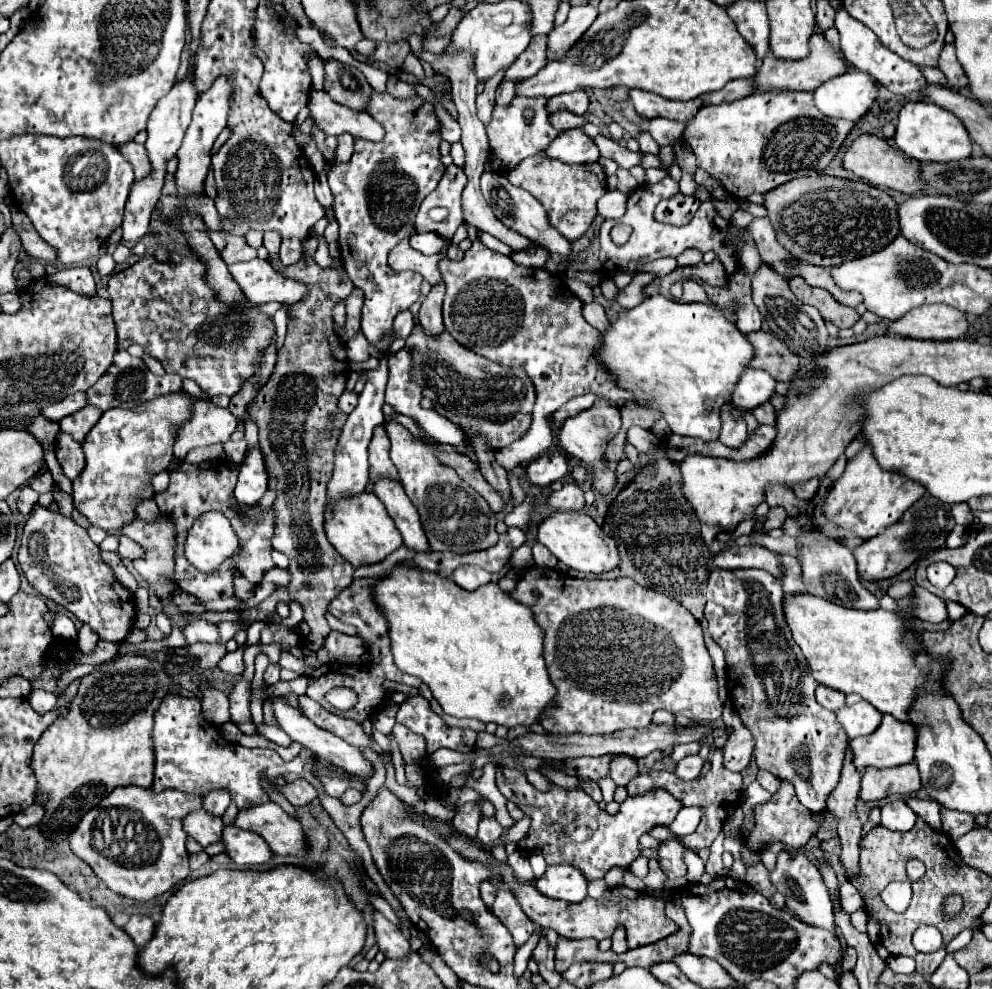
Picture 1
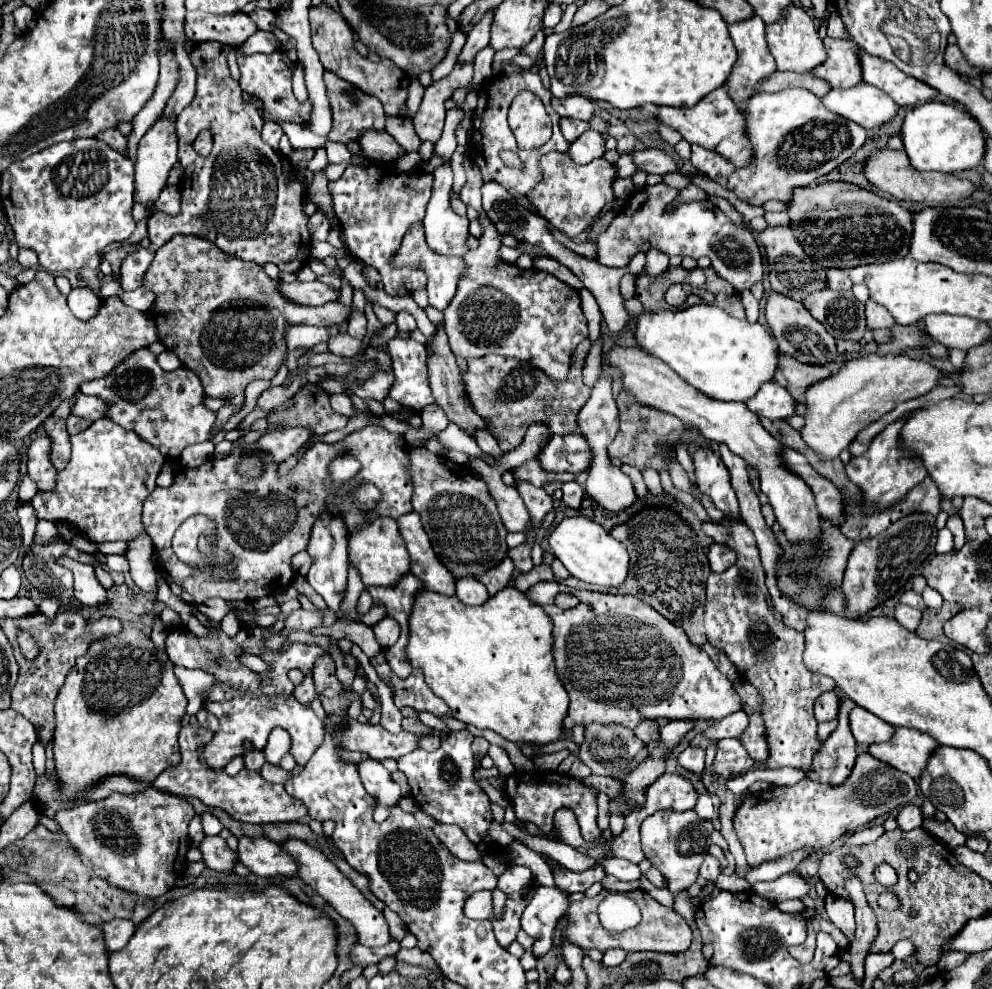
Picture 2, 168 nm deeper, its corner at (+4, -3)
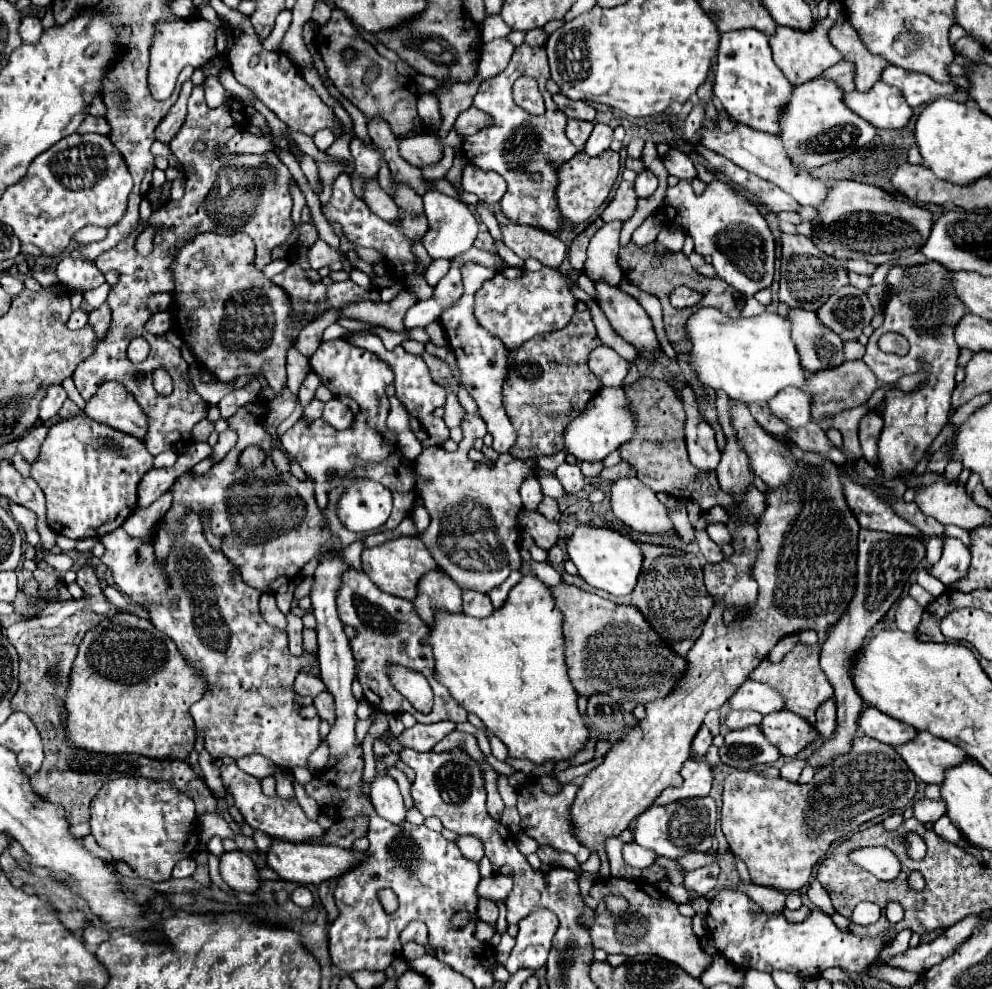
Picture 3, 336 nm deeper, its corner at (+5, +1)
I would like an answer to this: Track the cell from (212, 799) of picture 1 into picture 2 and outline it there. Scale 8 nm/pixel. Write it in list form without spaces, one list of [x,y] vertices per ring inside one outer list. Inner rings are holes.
[[[202,814],[202,826],[206,836],[216,836],[222,830],[222,824],[218,822],[218,818],[210,818],[210,814]]]

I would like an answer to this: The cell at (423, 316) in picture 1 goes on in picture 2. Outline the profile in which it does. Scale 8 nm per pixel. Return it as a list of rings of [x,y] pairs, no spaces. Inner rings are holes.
[[[442,326],[436,332],[436,338],[432,342],[432,352],[428,354],[428,374],[430,374],[430,388],[432,388],[432,394],[436,398],[436,404],[444,408],[444,412],[450,418],[450,422],[454,422],[460,428],[464,428],[470,436],[472,436],[472,428],[484,426],[484,420],[476,412],[472,412],[472,406],[468,402],[468,392],[464,390],[464,380],[460,378],[460,370],[456,366],[456,358],[452,354],[450,346],[448,346],[448,338],[446,338],[446,332],[444,332]]]

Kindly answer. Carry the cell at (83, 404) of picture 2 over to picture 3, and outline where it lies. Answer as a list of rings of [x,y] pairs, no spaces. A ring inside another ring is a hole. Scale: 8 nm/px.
[[[119,382],[101,384],[97,394],[91,396],[91,400],[85,404],[85,414],[99,424],[111,426],[135,438],[143,438],[147,430],[143,410],[135,398],[131,398],[131,394],[119,386]]]

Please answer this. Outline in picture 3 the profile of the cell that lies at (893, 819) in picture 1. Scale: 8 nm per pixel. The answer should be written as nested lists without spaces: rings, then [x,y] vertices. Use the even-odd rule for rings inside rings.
[[[917,800],[913,804],[913,818],[917,818],[923,824],[939,820],[945,812],[947,810],[945,810],[941,800]]]

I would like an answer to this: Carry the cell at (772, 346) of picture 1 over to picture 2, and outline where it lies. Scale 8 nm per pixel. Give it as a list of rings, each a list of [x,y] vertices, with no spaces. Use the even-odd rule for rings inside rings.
[[[782,354],[774,380],[780,386],[784,386],[798,404],[804,404],[804,392],[808,390],[808,386],[812,386],[828,376],[832,376],[832,370],[828,366],[802,364],[802,362],[796,362],[792,356]]]

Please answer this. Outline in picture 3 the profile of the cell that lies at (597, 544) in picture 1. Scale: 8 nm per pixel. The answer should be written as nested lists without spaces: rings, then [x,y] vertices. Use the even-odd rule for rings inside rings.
[[[579,524],[575,528],[575,532],[567,538],[567,554],[573,560],[573,564],[579,570],[579,576],[599,588],[605,590],[609,594],[615,596],[625,596],[631,594],[639,570],[641,570],[641,550],[635,546],[635,542],[631,538],[627,538],[625,534],[611,530],[611,528],[597,528],[591,524]]]

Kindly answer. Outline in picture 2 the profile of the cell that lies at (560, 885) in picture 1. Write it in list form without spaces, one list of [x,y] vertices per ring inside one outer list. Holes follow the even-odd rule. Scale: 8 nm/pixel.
[[[540,886],[522,914],[522,930],[534,938],[532,954],[542,958],[552,948],[552,934],[570,904],[568,894],[560,888]]]

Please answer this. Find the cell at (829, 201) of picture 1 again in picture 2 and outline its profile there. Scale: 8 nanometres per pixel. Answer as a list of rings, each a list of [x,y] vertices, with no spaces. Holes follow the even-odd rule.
[[[824,182],[814,188],[796,188],[794,198],[788,204],[788,216],[792,218],[792,230],[806,254],[826,266],[850,270],[868,262],[884,262],[892,258],[904,258],[908,254],[912,238],[912,214],[908,208],[900,206],[894,200],[886,200],[874,192],[858,188],[848,182]]]

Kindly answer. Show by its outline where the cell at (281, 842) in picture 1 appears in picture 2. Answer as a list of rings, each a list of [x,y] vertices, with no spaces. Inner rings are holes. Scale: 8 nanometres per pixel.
[[[296,838],[288,840],[282,844],[284,850],[288,854],[292,854],[292,858],[300,864],[300,878],[312,886],[342,918],[346,918],[354,930],[356,930],[356,936],[358,936],[358,942],[368,946],[368,948],[376,948],[376,946],[384,946],[388,940],[390,940],[390,932],[388,932],[388,924],[386,924],[386,918],[382,916],[380,910],[376,910],[372,906],[372,902],[316,848],[308,846],[306,842],[300,842]]]

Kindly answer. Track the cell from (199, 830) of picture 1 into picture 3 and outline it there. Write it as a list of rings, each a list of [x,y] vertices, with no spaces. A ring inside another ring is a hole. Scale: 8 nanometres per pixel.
[[[225,850],[219,856],[219,874],[231,890],[255,892],[259,888],[257,868],[243,850]]]

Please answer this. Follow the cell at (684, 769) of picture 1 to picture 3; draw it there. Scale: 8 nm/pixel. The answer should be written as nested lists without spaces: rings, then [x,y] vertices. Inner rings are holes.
[[[701,726],[697,736],[691,742],[691,758],[695,758],[695,760],[703,758],[707,754],[709,746],[711,746],[711,734],[709,734],[709,730],[705,726]]]

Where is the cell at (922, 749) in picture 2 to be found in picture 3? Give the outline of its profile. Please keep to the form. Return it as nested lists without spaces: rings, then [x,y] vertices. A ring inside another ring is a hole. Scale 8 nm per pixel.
[[[917,732],[913,740],[893,748],[925,784],[943,782],[943,770],[957,766],[967,758],[965,750],[929,732]]]

